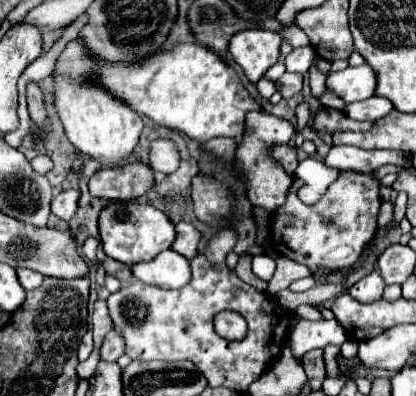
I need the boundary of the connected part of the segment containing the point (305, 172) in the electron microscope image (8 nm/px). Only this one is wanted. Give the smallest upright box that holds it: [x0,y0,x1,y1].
[294,158,338,204]

